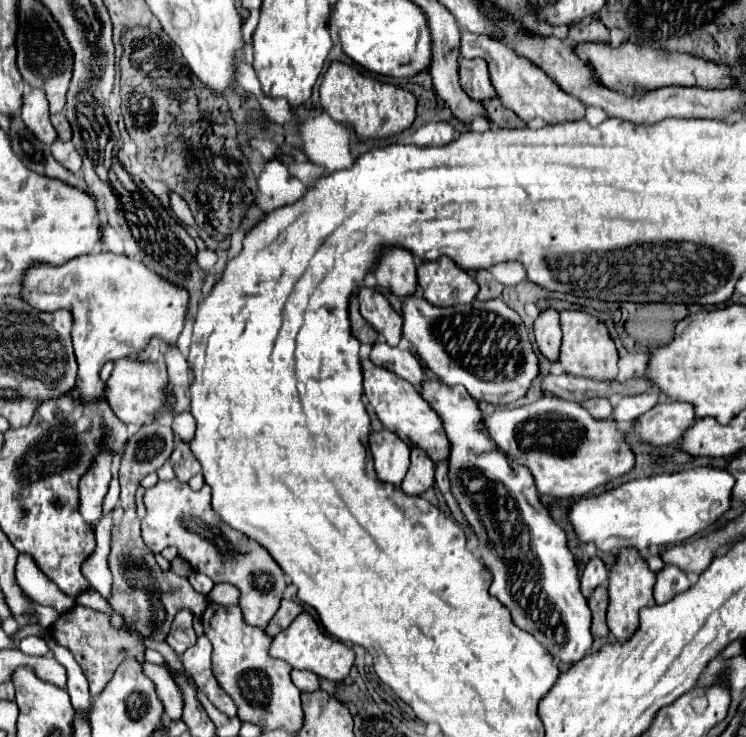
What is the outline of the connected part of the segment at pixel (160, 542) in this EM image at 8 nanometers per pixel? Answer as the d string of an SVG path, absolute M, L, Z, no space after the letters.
M178 480L158 482L154 488L146 490L144 504L148 514L142 520L144 542L154 554L162 552L166 546L176 546L178 554L192 566L192 570L206 574L214 582L234 584L240 590L240 608L246 622L264 630L280 606L286 588L284 572L266 548L224 524L212 510L210 496L212 490L206 484L200 492L194 492L188 484Z

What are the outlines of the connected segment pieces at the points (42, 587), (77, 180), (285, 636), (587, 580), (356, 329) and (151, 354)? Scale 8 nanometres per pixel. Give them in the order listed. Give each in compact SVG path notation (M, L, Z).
M20 554L16 562L16 580L24 592L42 606L52 606L54 610L68 612L76 606L76 600L72 596L66 596L64 592L58 592L56 584L50 584L46 576L42 576L40 568L36 568L34 560L28 554Z
M16 114L10 120L10 142L12 142L12 150L14 154L24 162L26 168L30 168L32 172L38 172L42 176L50 176L56 180L62 180L66 184L74 184L76 188L86 190L86 184L80 176L68 172L66 168L62 168L62 164L58 164L50 152L50 148L42 142L38 142L34 138L32 132L26 130L26 126L20 120L20 114Z
M302 612L300 616L296 616L296 620L290 624L290 628L286 628L278 636L274 636L272 646L270 646L270 656L286 660L292 668L310 670L328 680L344 680L354 664L354 652L348 646L344 646L340 640L322 632L318 622L308 612Z
M598 556L590 558L588 564L586 564L586 568L584 568L584 572L582 572L582 578L580 578L580 582L582 582L582 594L588 598L590 592L596 586L600 586L600 584L606 582L606 578L608 578L606 564Z
M354 296L352 302L350 302L350 322L352 322L352 334L362 342L362 344L374 344L378 340L378 334L376 330L362 320L360 312L358 312L358 298Z
M154 338L154 340L150 340L150 344L138 354L138 358L140 360L150 360L150 362L156 362L158 358L160 358L160 354L162 354L162 350L160 350L160 346L162 346L162 342L158 340L158 338Z

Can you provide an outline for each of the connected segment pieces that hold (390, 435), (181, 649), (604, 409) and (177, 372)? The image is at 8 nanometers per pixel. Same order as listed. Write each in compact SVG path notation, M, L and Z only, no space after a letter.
M390 430L370 434L370 450L380 480L398 486L410 466L410 446Z
M180 610L172 622L170 630L170 646L178 656L182 656L194 642L198 640L194 628L192 628L192 612Z
M590 398L590 400L584 400L582 404L588 408L588 412L594 418L610 418L614 412L614 406L610 404L608 398Z
M166 346L164 360L168 366L170 384L174 386L176 396L186 394L186 388L188 388L188 362L186 362L186 358L174 346Z

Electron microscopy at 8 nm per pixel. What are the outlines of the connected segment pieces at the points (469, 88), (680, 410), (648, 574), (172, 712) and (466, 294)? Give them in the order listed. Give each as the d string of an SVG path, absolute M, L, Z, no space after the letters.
M460 57L459 75L462 88L464 88L472 100L484 100L484 98L488 100L488 98L494 98L494 96L496 96L496 90L492 88L492 82L490 82L490 72L488 72L486 60L482 60L482 58L472 58L472 60L468 60L468 58Z
M664 400L650 412L638 418L634 430L638 430L642 442L652 446L668 446L682 440L682 432L694 424L694 406L678 400Z
M626 548L626 552L618 552L616 562L610 566L610 584L608 584L608 626L610 632L620 640L628 640L634 630L638 628L638 612L644 606L654 606L654 596L652 596L652 588L654 588L654 572L648 568L646 560L642 558L642 554L636 548Z
M144 662L142 670L154 682L156 694L164 702L164 714L168 718L174 718L174 720L180 718L180 714L182 714L182 694L180 694L178 684L172 680L170 672L166 670L166 666Z
M440 256L434 264L418 268L418 286L422 296L434 306L470 304L478 292L478 284L450 258Z

